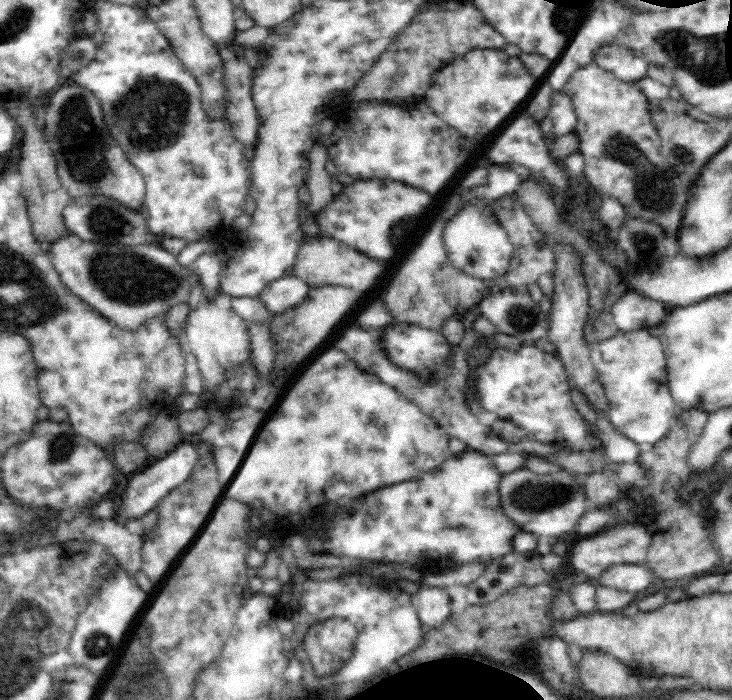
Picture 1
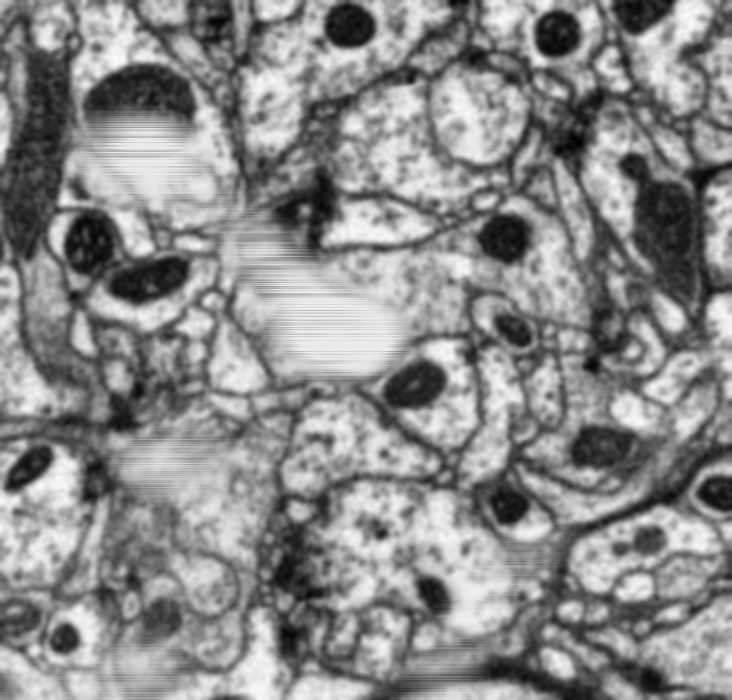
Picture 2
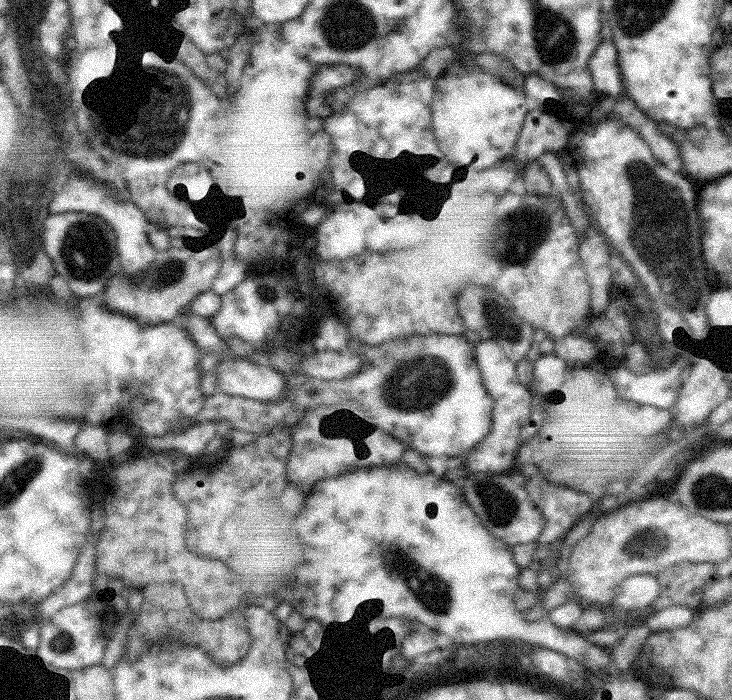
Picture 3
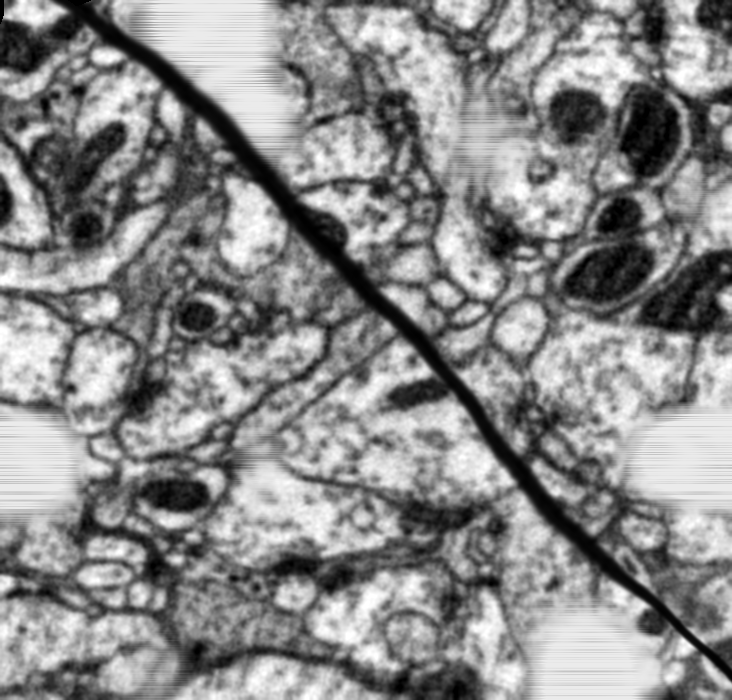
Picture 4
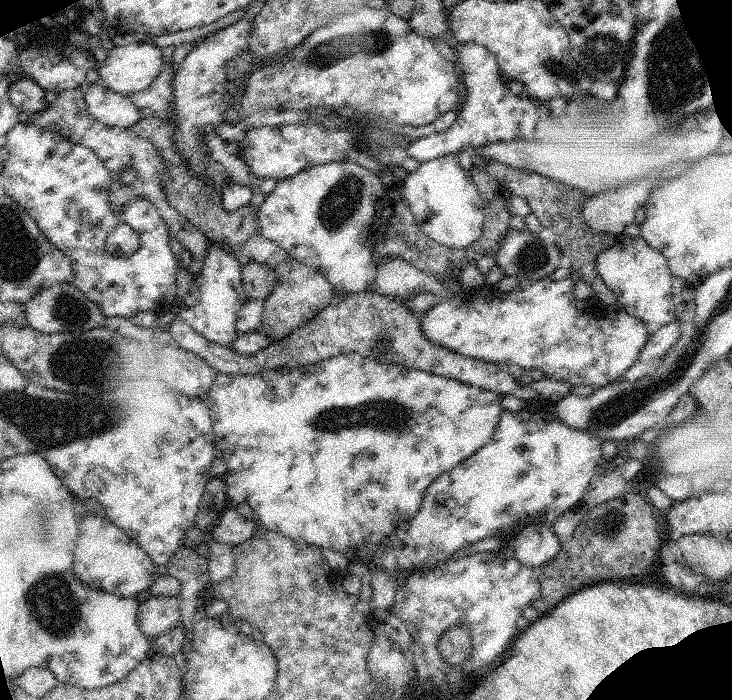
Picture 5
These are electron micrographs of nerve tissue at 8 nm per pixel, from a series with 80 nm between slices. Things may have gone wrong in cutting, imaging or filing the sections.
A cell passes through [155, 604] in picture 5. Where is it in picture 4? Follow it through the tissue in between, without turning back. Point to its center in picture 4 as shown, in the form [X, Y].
[645, 534]

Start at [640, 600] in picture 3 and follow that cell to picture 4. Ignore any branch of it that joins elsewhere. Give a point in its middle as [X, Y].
[106, 575]

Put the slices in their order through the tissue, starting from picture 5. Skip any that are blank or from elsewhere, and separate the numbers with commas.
5, 4, 1, 2, 3

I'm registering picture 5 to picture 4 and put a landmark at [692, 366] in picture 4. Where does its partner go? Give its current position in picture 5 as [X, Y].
[57, 485]

